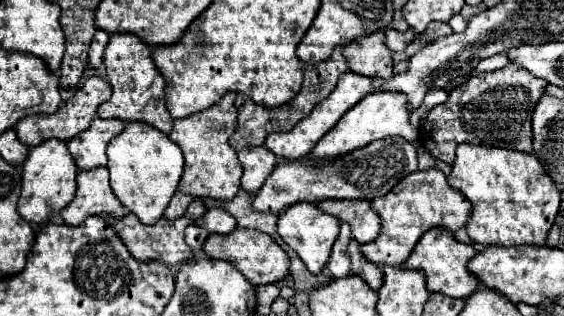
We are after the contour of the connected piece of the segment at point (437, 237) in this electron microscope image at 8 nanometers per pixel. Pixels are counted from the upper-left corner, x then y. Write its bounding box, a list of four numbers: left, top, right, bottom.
[401,230,479,298]

